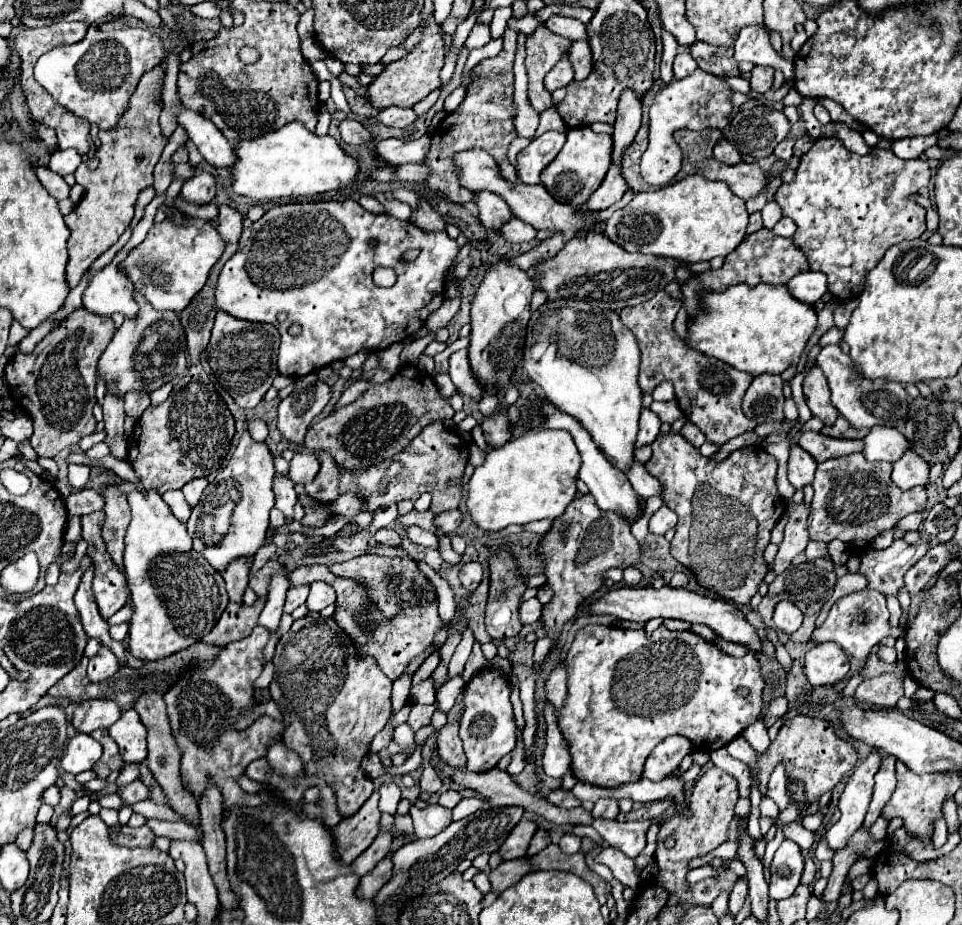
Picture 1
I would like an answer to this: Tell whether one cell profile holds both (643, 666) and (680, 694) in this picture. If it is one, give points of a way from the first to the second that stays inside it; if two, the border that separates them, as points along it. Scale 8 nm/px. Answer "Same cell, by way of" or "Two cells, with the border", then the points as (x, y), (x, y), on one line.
Same cell, by way of (655, 688)

